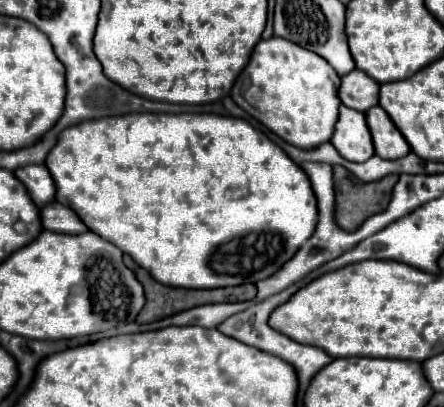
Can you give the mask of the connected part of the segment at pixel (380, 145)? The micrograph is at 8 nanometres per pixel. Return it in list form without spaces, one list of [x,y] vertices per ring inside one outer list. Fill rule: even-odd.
[[[372,107],[370,111],[366,111],[366,123],[372,133],[376,155],[380,155],[382,159],[400,159],[402,155],[410,153],[406,139],[394,127],[392,119],[382,107]]]

